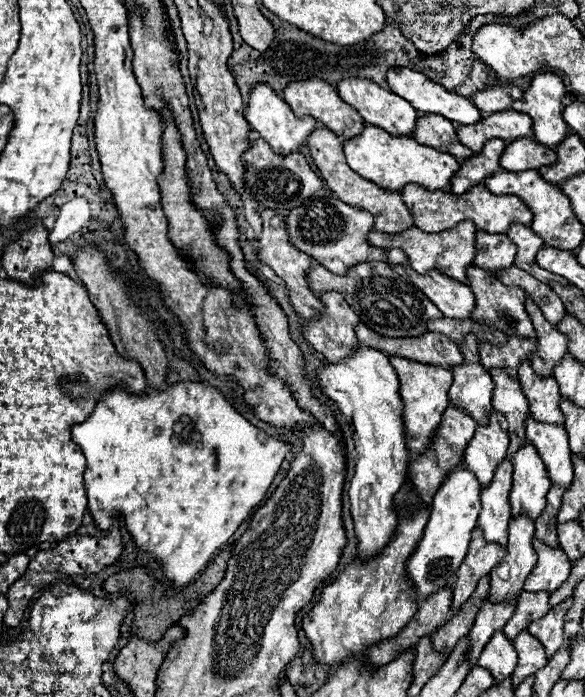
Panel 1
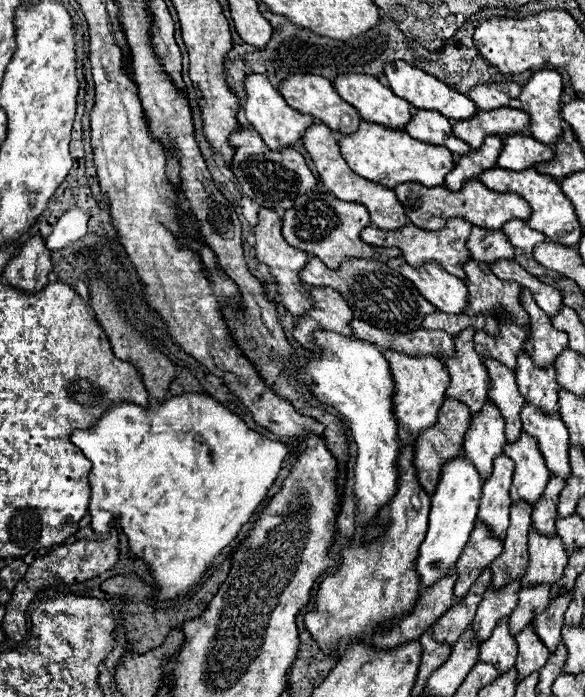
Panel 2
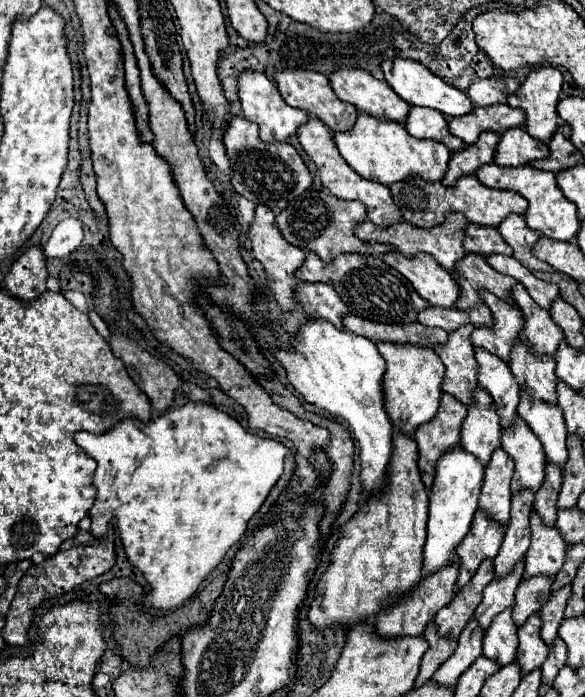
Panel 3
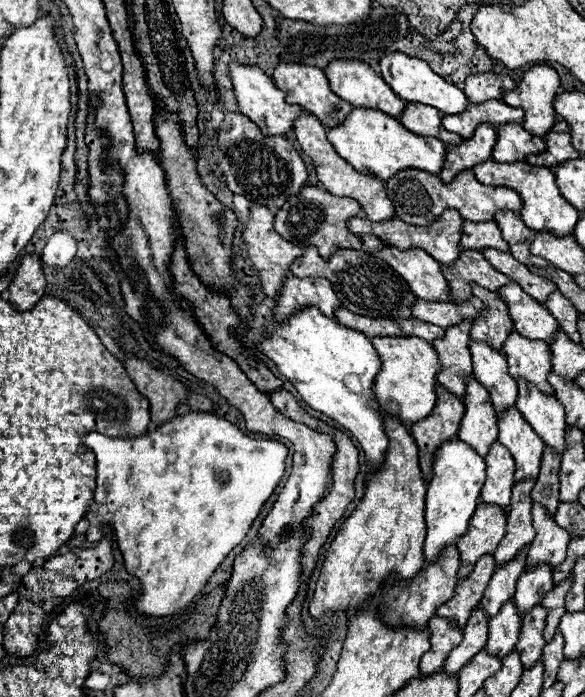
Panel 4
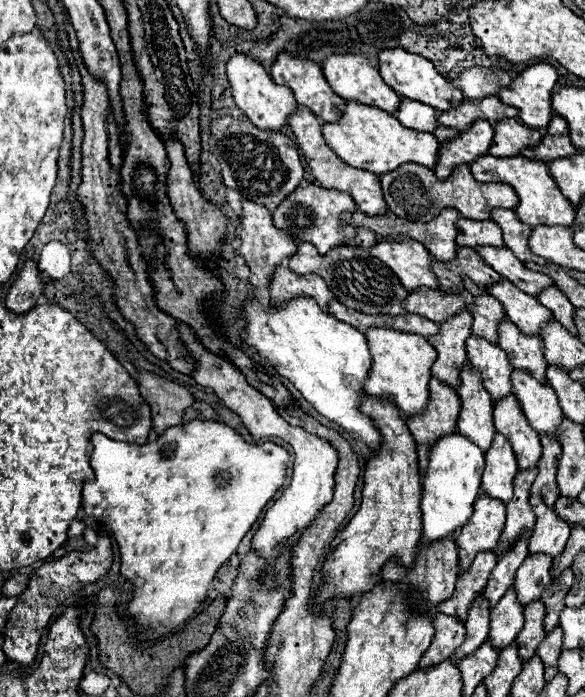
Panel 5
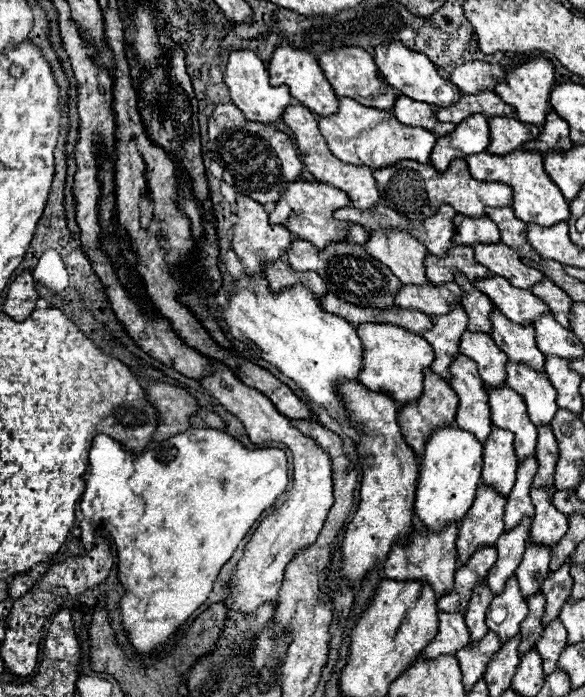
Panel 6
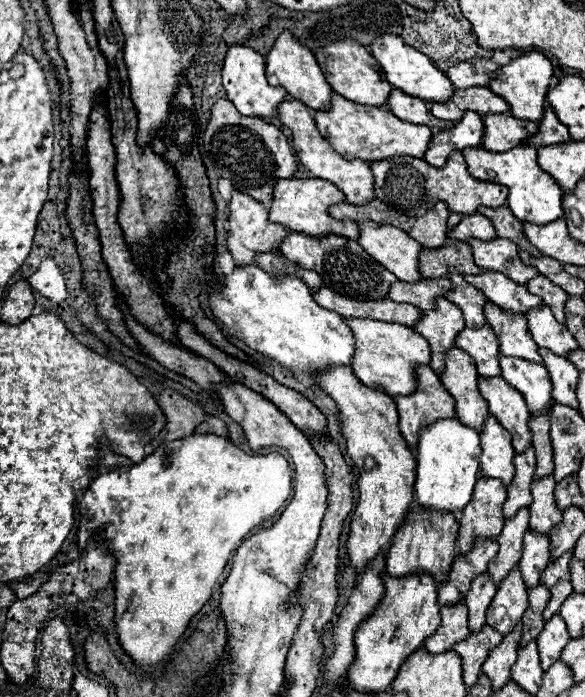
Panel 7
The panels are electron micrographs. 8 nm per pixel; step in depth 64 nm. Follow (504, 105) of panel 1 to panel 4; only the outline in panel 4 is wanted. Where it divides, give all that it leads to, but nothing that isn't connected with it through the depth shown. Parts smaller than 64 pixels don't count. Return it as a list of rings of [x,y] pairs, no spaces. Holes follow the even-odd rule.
[[[494,72],[486,74],[474,74],[468,76],[464,84],[464,94],[468,96],[470,102],[486,102],[486,100],[502,100],[506,88],[502,80]]]

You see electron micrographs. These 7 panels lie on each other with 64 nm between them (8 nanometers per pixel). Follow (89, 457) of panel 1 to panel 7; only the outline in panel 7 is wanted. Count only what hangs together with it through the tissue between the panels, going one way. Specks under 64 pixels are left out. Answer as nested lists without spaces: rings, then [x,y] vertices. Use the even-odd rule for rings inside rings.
[[[192,434],[186,438],[178,438],[172,442],[164,442],[160,448],[156,448],[150,456],[146,456],[142,462],[136,464],[134,470],[134,462],[116,454],[112,450],[112,446],[102,438],[100,446],[98,446],[98,456],[96,456],[96,468],[112,468],[110,472],[104,472],[100,476],[96,476],[88,490],[84,492],[84,498],[80,500],[80,526],[78,526],[78,546],[84,550],[86,548],[86,540],[102,540],[112,550],[112,554],[116,556],[116,616],[114,622],[118,626],[118,640],[122,644],[122,648],[132,656],[134,664],[140,666],[144,672],[154,672],[158,668],[164,666],[164,662],[170,658],[178,638],[184,634],[190,618],[210,600],[212,588],[218,580],[218,576],[222,574],[222,570],[226,568],[226,564],[230,562],[230,558],[234,556],[234,552],[238,550],[238,546],[242,544],[242,540],[246,538],[246,534],[254,528],[254,526],[262,526],[264,522],[268,522],[286,502],[286,498],[290,496],[290,468],[288,462],[284,460],[282,454],[278,452],[270,452],[270,454],[246,454],[244,450],[240,450],[236,444],[232,444],[228,438],[216,436],[216,434]]]

